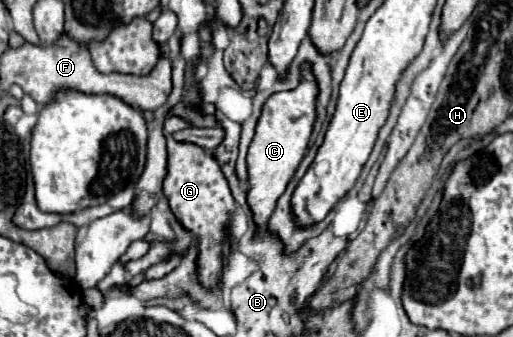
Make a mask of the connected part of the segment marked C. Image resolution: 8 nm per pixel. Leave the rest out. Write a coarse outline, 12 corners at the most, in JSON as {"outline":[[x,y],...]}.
{"outline":[[317,80],[271,94],[247,154],[263,226],[307,152]]}

